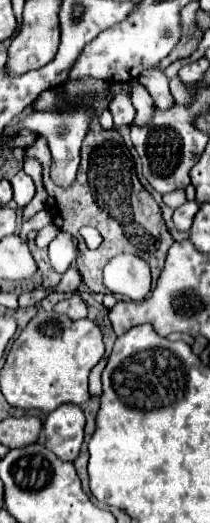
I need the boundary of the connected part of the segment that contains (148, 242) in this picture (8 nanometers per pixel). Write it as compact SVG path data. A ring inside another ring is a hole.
M99 120L91 122L89 134L85 136L85 142L81 146L81 166L79 176L69 190L61 190L59 186L53 186L53 180L49 178L49 166L51 166L51 154L45 138L37 138L33 146L25 150L29 158L37 158L43 166L43 184L47 190L47 210L53 218L53 224L79 242L79 260L77 270L83 278L83 282L99 294L107 294L107 288L103 286L103 266L117 254L135 254L143 256L147 254L147 264L151 268L153 280L157 280L157 274L161 272L161 266L165 262L167 250L173 244L173 238L165 226L161 206L153 200L153 196L143 188L135 174L133 158L121 138L121 134L111 128L103 130L99 126ZM81 226L93 226L101 232L105 238L103 244L97 250L85 250L85 240L79 234Z

